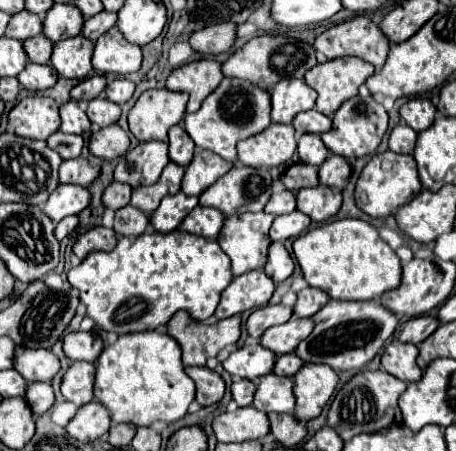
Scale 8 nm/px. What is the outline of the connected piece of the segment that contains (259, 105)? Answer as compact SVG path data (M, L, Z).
M223 78L223 82L209 94L209 98L203 100L201 108L195 114L185 116L185 130L195 142L195 146L203 150L211 150L219 154L223 160L235 164L237 162L237 150L235 144L243 138L255 136L261 130L265 130L271 124L269 118L271 106L269 106L269 94L249 82Z

